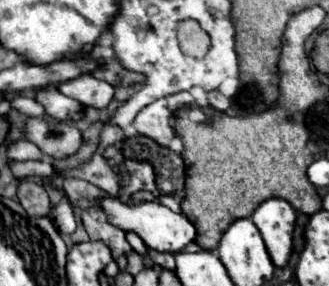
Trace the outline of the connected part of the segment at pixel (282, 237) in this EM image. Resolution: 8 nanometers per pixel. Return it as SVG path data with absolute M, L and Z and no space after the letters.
M268 199L252 213L252 221L266 243L270 259L280 269L290 261L296 217L298 211L284 199Z

